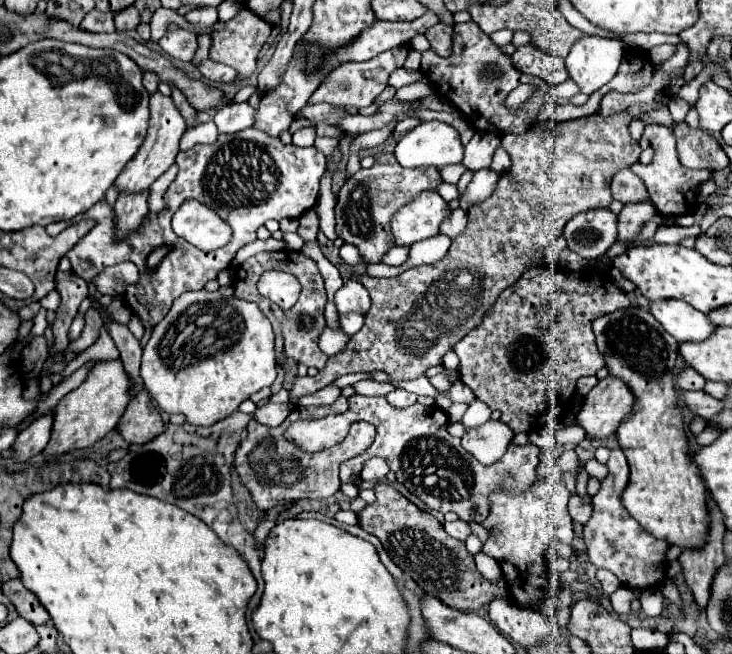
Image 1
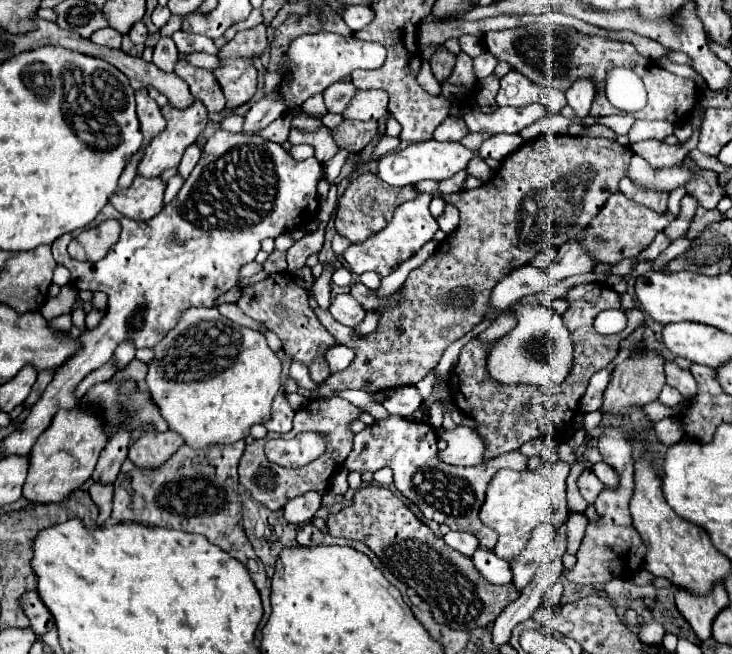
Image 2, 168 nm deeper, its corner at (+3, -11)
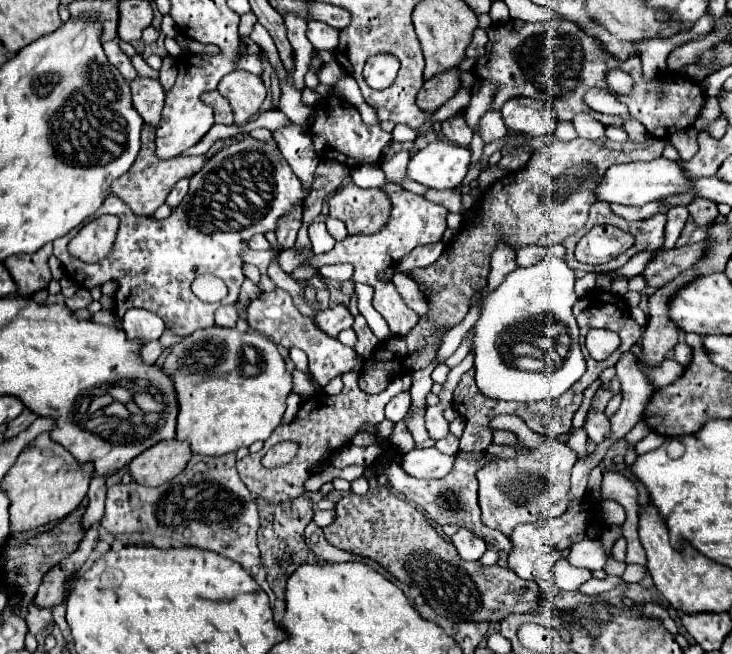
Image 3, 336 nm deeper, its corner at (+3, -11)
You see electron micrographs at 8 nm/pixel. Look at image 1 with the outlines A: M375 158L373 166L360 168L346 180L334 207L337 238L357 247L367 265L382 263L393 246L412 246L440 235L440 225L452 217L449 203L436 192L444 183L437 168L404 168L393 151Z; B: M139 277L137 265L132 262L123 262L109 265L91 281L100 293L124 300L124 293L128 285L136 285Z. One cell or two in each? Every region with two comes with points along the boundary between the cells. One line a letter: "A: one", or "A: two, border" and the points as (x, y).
A: two, border (435, 192), (433, 190), (420, 192), (391, 217), (390, 229), (393, 245)
B: one

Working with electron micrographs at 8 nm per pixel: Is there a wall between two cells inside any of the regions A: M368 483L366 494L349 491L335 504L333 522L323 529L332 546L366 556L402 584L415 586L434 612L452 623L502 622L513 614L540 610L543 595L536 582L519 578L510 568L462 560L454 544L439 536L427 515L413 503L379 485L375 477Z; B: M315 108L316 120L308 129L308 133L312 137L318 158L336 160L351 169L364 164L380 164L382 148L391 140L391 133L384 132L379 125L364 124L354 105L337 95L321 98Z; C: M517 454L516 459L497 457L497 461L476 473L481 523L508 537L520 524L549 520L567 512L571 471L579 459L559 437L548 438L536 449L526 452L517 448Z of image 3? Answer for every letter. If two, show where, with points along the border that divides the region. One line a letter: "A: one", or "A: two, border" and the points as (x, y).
A: one
B: one
C: one

